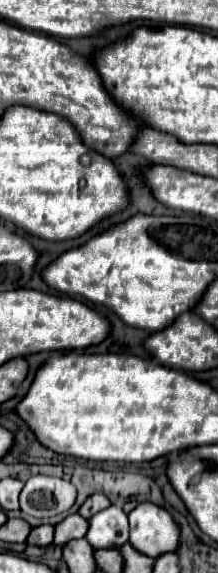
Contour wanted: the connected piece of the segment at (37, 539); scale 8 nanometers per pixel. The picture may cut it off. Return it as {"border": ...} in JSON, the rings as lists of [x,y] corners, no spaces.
{"border":[[[42,524],[42,526],[36,526],[30,530],[30,536],[28,536],[28,544],[34,544],[34,546],[48,546],[54,538],[54,526],[50,524]]]}

